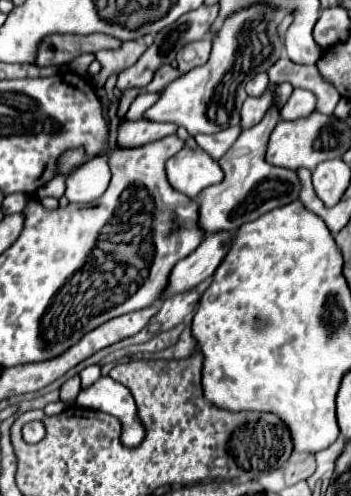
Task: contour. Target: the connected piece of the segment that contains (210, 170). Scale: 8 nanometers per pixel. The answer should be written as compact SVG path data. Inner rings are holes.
M182 147L178 155L166 161L166 175L176 191L192 199L196 199L202 189L220 183L224 177L218 163L206 151L190 151L188 147Z

